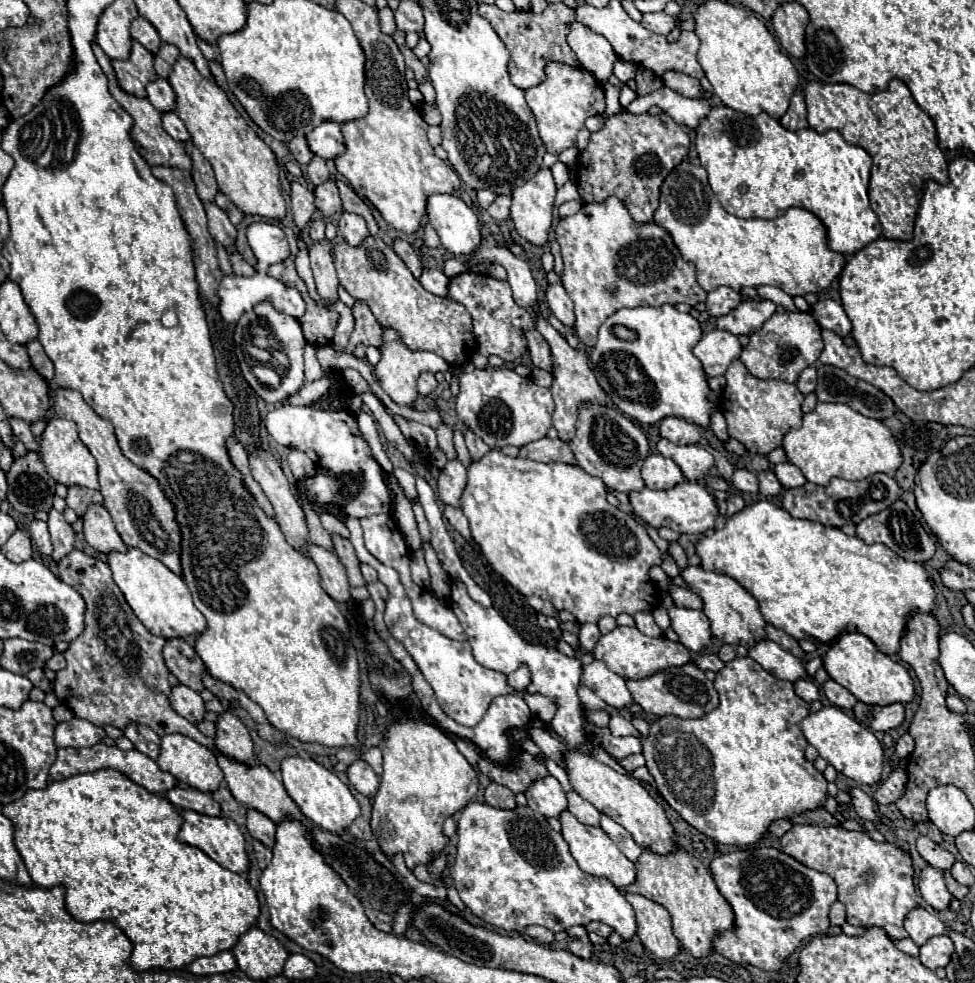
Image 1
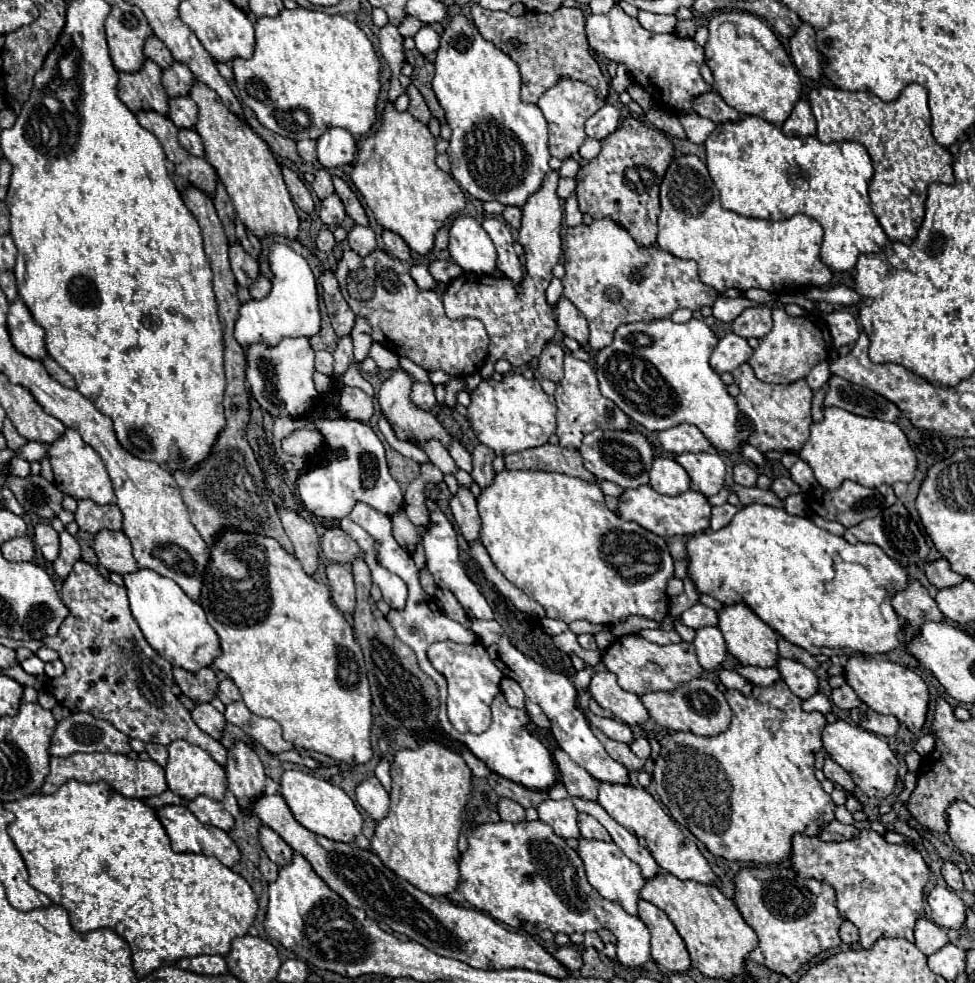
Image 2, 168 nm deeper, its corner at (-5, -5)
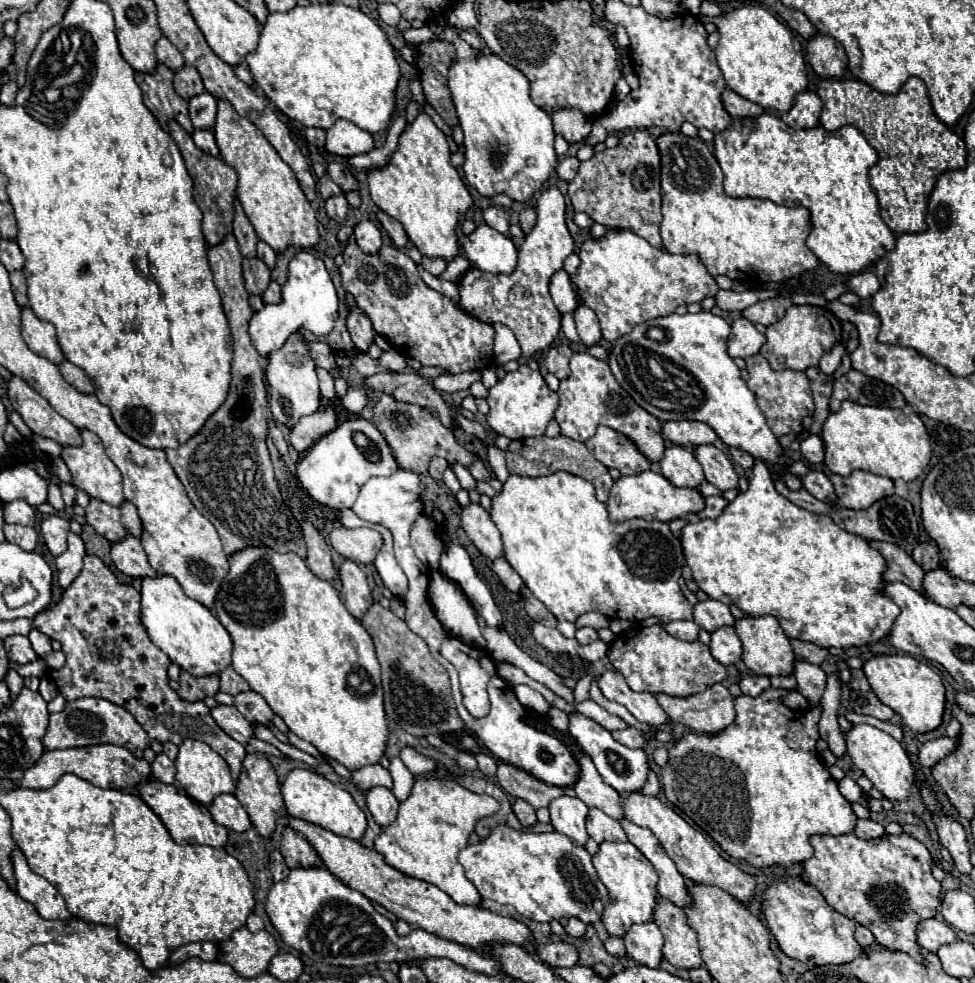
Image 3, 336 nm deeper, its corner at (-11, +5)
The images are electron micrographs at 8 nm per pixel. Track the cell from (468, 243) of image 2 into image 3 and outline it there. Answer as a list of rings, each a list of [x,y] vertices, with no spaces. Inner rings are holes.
[[[487,223],[475,227],[473,233],[465,237],[465,255],[471,267],[491,273],[511,273],[517,267],[517,249],[513,241]]]

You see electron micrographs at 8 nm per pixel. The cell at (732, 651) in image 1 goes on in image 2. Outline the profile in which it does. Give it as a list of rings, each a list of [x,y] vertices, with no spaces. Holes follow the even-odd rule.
[[[737,665],[735,671],[741,673],[743,677],[747,677],[753,685],[761,685],[761,687],[773,685],[773,683],[777,683],[777,681],[781,679],[781,675],[779,675],[779,671],[777,671],[775,667],[773,667],[773,669],[761,669],[761,667],[745,667],[745,665]]]

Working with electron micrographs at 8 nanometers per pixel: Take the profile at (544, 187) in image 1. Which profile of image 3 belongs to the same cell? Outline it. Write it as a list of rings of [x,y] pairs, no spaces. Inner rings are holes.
[[[555,185],[545,189],[537,199],[535,209],[537,223],[519,249],[519,263],[513,273],[487,273],[471,267],[461,281],[457,281],[459,307],[479,321],[507,325],[517,337],[525,357],[551,347],[559,335],[561,313],[553,305],[547,287],[551,275],[563,269],[563,259],[573,253],[573,239],[565,225],[565,197],[561,191]]]

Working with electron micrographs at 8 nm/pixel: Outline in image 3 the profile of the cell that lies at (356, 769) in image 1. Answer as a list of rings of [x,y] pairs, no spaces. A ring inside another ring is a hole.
[[[371,787],[367,791],[367,807],[381,827],[387,827],[397,817],[399,801],[389,787]]]

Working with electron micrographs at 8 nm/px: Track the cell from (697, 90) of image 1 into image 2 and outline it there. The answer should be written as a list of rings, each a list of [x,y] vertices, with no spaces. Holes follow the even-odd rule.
[[[715,91],[697,97],[693,101],[693,107],[701,117],[711,119],[713,123],[729,123],[729,121],[741,119],[741,115],[737,115],[737,111],[733,107],[729,107],[725,101],[721,101],[721,95]]]

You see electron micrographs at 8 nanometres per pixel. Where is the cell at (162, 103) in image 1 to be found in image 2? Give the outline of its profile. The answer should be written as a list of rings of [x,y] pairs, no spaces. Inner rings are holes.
[[[175,97],[169,99],[169,119],[179,129],[191,129],[197,123],[197,103],[191,97]]]

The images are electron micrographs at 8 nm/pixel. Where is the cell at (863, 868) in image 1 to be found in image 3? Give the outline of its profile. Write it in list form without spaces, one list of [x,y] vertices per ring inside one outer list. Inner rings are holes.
[[[885,833],[879,839],[859,839],[849,835],[813,835],[813,857],[803,861],[805,879],[815,885],[827,903],[871,929],[875,941],[887,949],[901,949],[921,961],[915,927],[919,921],[935,917],[941,883],[931,875],[931,855],[915,837]]]

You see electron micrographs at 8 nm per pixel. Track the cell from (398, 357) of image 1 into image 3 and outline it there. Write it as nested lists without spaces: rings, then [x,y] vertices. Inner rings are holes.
[[[383,395],[379,403],[373,407],[373,423],[383,433],[387,443],[391,445],[397,465],[415,473],[425,473],[429,467],[431,457],[445,457],[449,463],[463,463],[465,467],[471,465],[473,455],[465,451],[453,437],[453,431],[445,427],[431,411],[419,405],[401,403],[393,399],[393,395]]]

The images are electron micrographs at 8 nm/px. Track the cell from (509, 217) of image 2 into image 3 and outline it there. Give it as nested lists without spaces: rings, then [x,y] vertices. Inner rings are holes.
[[[525,207],[523,211],[521,211],[521,215],[519,215],[519,225],[521,225],[521,229],[527,233],[527,231],[531,231],[531,227],[535,225],[535,209],[533,207]]]

